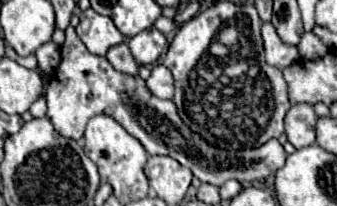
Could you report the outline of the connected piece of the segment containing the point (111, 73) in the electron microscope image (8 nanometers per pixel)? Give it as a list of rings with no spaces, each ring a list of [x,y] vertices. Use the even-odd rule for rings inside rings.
[[[72,25],[66,29],[66,41],[60,47],[60,55],[60,65],[56,67],[46,91],[46,117],[52,121],[54,129],[68,139],[82,139],[86,123],[94,115],[104,113],[114,117],[130,135],[134,135],[150,155],[172,157],[180,165],[188,167],[192,175],[198,177],[202,183],[210,183],[216,187],[220,187],[228,179],[238,179],[240,183],[264,181],[268,175],[276,173],[286,161],[286,153],[278,139],[270,139],[256,149],[240,151],[222,151],[208,145],[200,135],[192,133],[182,123],[176,113],[176,105],[170,99],[158,99],[148,91],[140,75],[124,75],[116,71],[106,57],[88,53]]]

